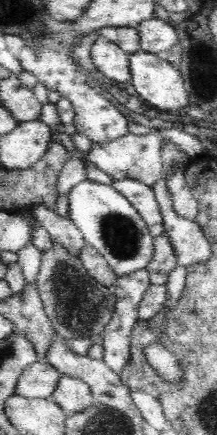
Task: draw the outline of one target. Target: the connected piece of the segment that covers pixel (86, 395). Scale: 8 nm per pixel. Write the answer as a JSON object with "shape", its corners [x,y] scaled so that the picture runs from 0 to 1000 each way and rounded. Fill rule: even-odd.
{"shape":[[[309,864],[286,867],[244,920],[313,959],[456,931],[401,883]]]}

